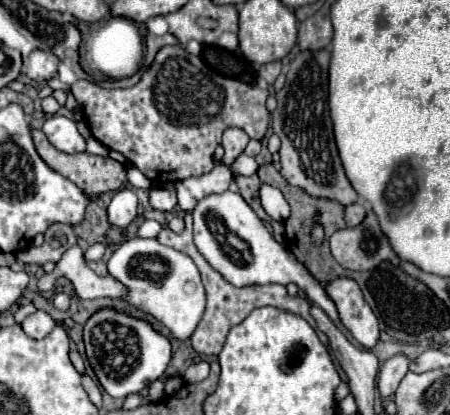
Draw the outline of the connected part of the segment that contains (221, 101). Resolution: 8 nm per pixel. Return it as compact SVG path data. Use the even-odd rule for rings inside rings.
M179 45L159 49L141 81L129 89L105 89L91 81L77 81L71 85L71 91L83 109L93 137L107 149L121 151L127 161L141 169L153 183L159 181L161 185L209 173L215 167L213 151L221 143L221 133L227 127L243 125L251 139L263 139L269 125L269 111L265 107L267 89L223 77L209 69L201 57L187 53Z

